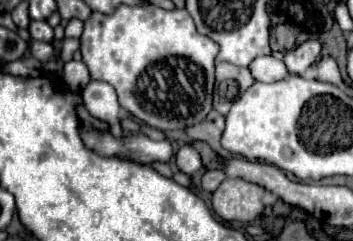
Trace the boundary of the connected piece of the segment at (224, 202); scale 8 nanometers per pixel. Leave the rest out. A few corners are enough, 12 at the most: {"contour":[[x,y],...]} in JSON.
{"contour":[[224,179],[212,207],[224,221],[250,223],[262,215],[264,189]]}

